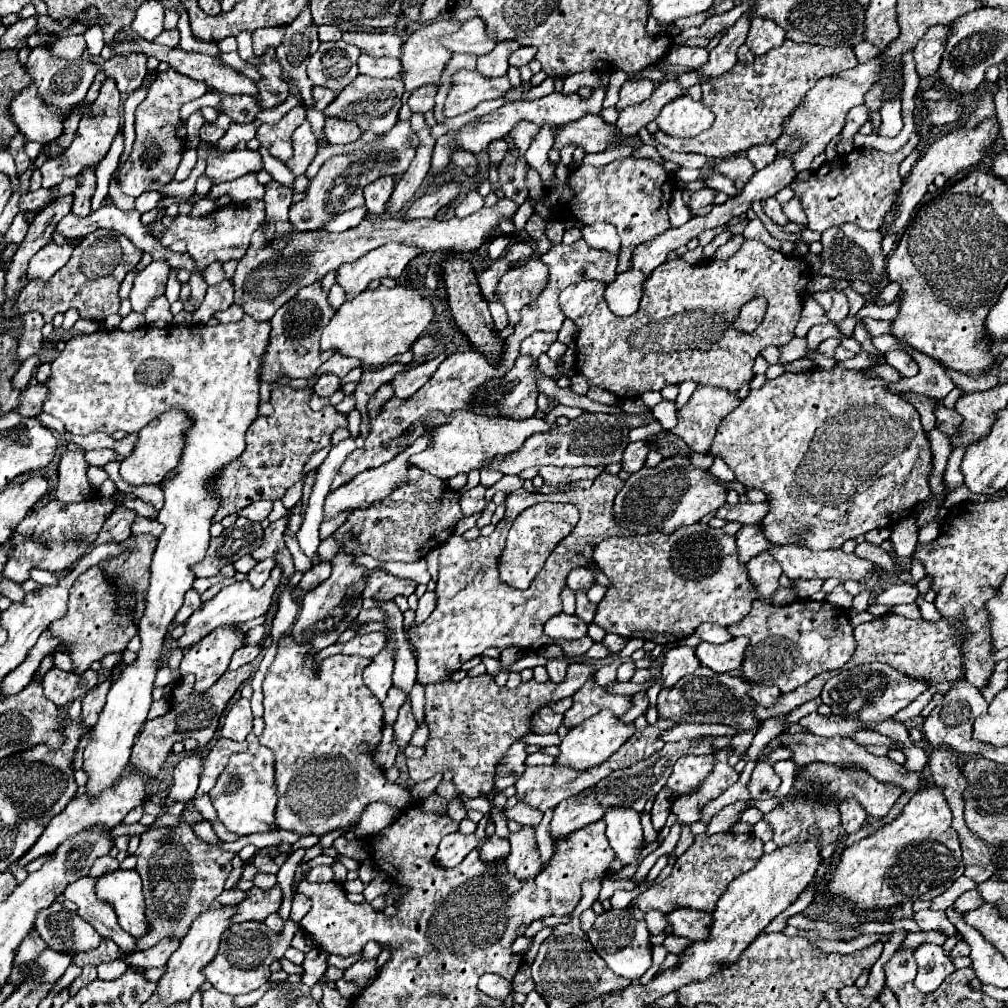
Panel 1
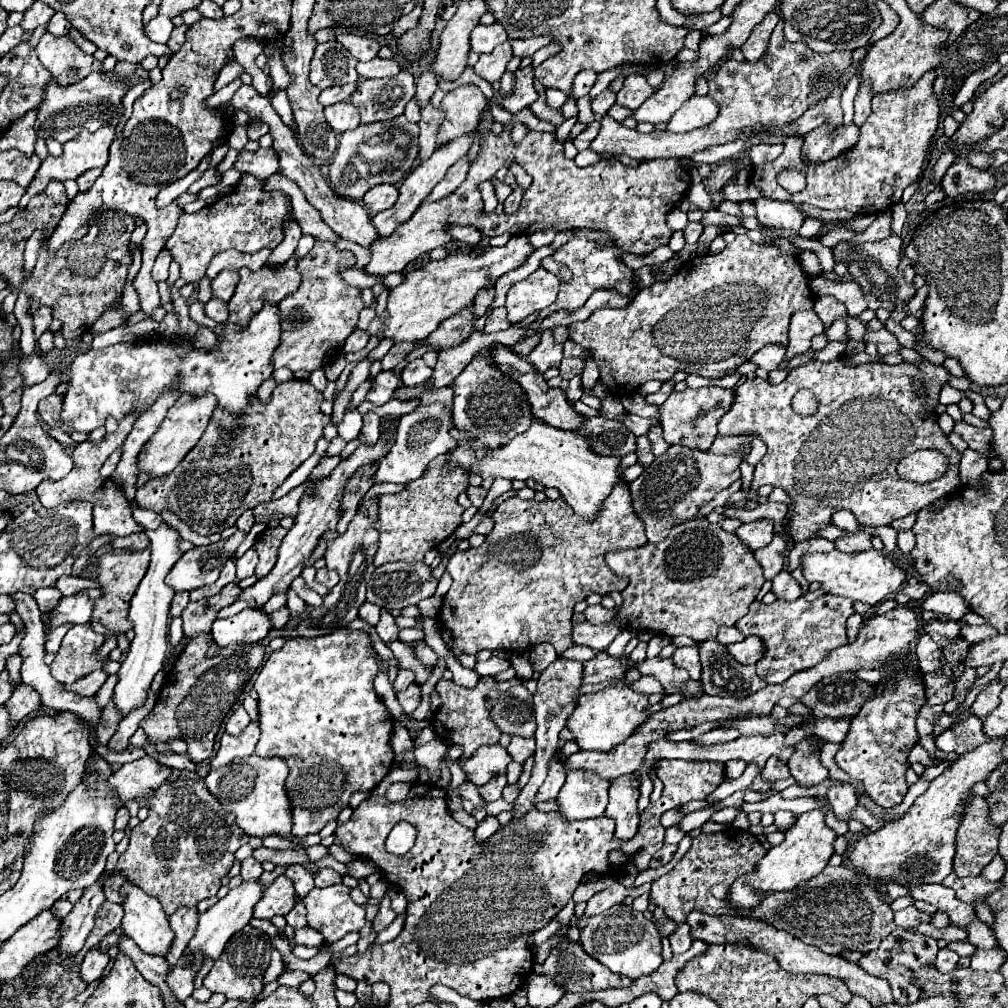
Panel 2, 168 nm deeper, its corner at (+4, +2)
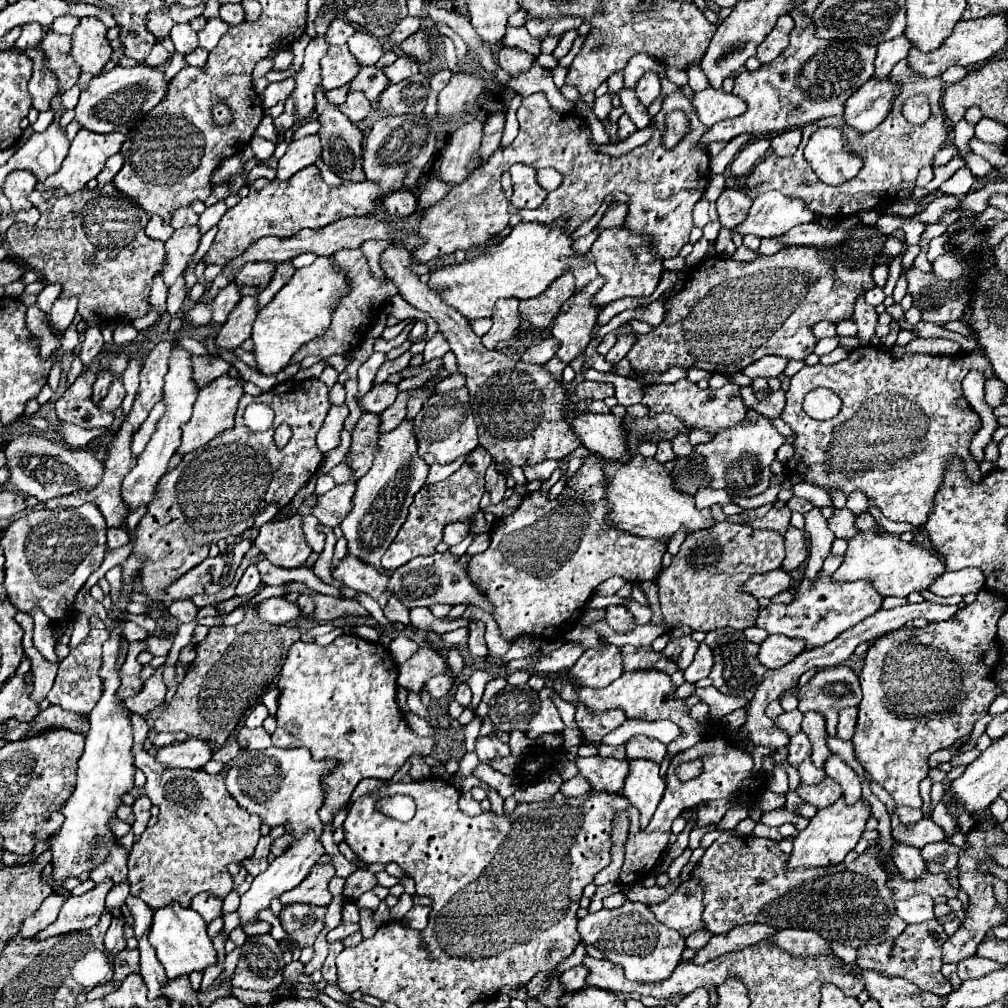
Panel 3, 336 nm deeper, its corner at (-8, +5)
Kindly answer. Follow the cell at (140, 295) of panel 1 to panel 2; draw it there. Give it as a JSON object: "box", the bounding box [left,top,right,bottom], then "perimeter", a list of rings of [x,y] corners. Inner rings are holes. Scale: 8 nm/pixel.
{"box":[152,249,172,283],"perimeter":[[[162,249],[160,255],[156,257],[156,263],[154,263],[154,267],[152,267],[152,279],[154,279],[156,283],[168,279],[168,265],[170,265],[170,259],[172,259],[172,255],[168,253],[168,249]]]}

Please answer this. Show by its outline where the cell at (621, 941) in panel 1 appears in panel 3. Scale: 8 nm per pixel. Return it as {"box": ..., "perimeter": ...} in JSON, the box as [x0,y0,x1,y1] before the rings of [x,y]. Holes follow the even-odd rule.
{"box":[578,902,686,982],"perimeter":[[[624,902],[616,910],[602,908],[594,914],[588,914],[586,918],[578,920],[578,934],[582,936],[584,944],[596,946],[606,956],[606,960],[624,968],[628,980],[636,982],[666,980],[678,966],[686,948],[684,938],[676,930],[658,922],[650,908],[642,902]]]}

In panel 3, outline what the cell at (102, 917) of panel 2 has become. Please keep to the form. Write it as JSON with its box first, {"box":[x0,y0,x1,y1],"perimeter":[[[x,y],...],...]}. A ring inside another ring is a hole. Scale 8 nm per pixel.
{"box":[106,880,130,910],"perimeter":[[[124,880],[120,884],[114,884],[112,890],[110,890],[110,894],[108,894],[108,898],[106,898],[106,910],[110,910],[112,906],[122,906],[124,900],[126,900],[126,896],[128,896],[128,890],[130,890],[128,880]]]}

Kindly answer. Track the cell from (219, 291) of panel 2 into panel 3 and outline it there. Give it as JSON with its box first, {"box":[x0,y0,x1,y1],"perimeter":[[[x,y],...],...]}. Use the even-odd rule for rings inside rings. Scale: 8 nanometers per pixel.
{"box":[236,262,278,296],"perimeter":[[[274,262],[246,264],[236,276],[236,284],[238,284],[240,292],[244,296],[256,296],[258,292],[262,292],[270,284],[270,280],[276,272],[276,266],[278,264],[274,264]]]}

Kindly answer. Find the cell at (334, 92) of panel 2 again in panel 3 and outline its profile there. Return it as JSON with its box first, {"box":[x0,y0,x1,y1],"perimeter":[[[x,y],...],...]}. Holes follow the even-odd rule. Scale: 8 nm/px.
{"box":[350,66,390,102],"perimeter":[[[364,66],[358,72],[358,76],[350,82],[350,90],[360,90],[366,94],[366,98],[370,102],[376,102],[388,84],[390,84],[390,80],[386,78],[386,74],[382,70],[378,70],[376,66]]]}

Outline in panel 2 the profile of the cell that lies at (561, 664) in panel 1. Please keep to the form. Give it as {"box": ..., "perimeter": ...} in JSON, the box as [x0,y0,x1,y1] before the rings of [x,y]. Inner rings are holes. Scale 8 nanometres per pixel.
{"box":[512,657,582,821],"perimeter":[[[558,657],[554,663],[550,663],[540,679],[538,679],[538,691],[534,695],[534,707],[536,707],[536,721],[538,721],[538,729],[536,729],[536,753],[534,753],[534,767],[532,767],[532,775],[526,783],[526,787],[520,791],[516,803],[514,803],[514,809],[512,809],[512,821],[518,821],[522,819],[522,815],[530,813],[536,809],[536,803],[534,803],[534,797],[540,789],[540,785],[544,783],[546,775],[548,775],[548,765],[550,761],[556,757],[556,749],[558,749],[558,733],[566,727],[566,721],[568,721],[568,715],[572,713],[574,709],[574,697],[580,693],[580,681],[582,677],[582,663],[580,661],[570,661],[570,659],[564,659],[564,657]]]}

